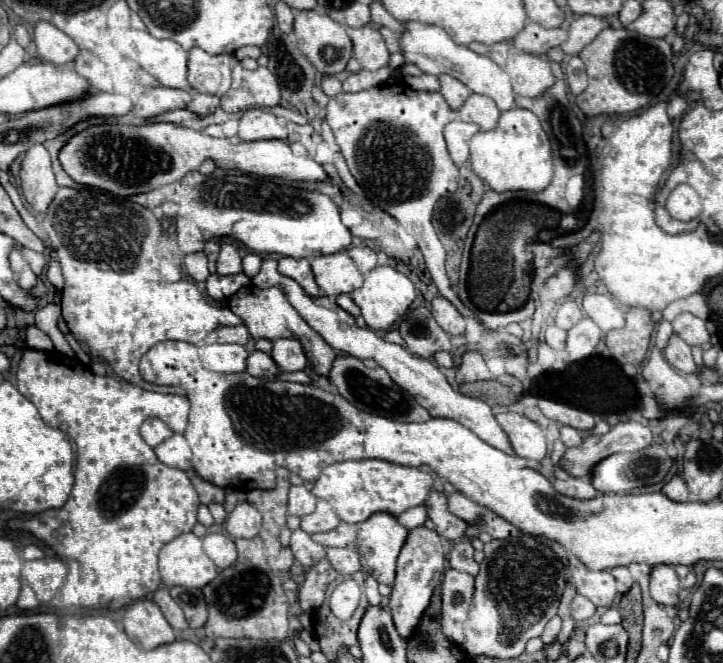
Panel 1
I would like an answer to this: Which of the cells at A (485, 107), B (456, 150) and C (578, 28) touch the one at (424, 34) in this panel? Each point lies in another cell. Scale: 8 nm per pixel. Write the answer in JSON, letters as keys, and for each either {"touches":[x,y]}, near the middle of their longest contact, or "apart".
{"A":{"touches":[488,97]},"B":"apart","C":"apart"}

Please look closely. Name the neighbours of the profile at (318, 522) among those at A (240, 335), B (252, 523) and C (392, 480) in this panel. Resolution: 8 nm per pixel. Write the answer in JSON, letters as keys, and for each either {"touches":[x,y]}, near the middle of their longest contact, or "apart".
{"A":"apart","B":"apart","C":{"touches":[331,507]}}

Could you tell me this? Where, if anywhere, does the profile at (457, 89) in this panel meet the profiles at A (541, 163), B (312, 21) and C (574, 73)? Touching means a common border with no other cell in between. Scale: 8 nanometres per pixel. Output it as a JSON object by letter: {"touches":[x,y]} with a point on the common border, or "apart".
{"A":"apart","B":"apart","C":"apart"}

